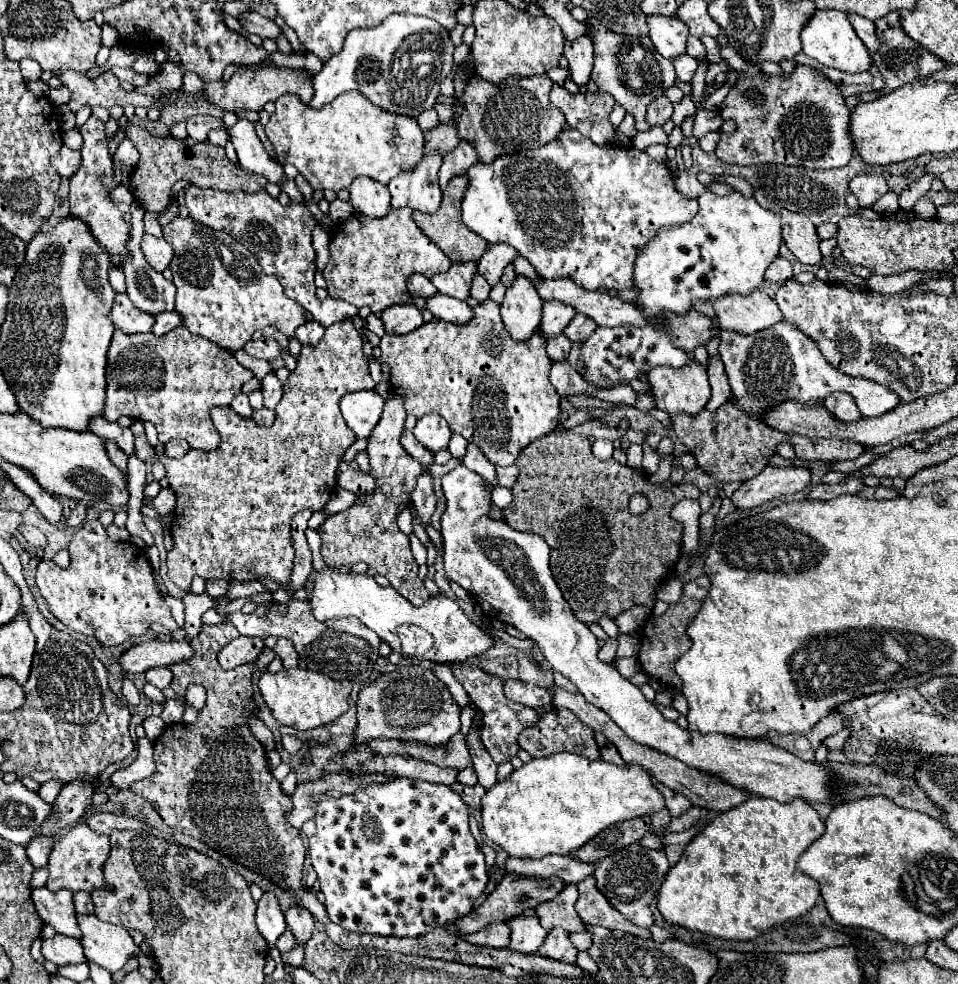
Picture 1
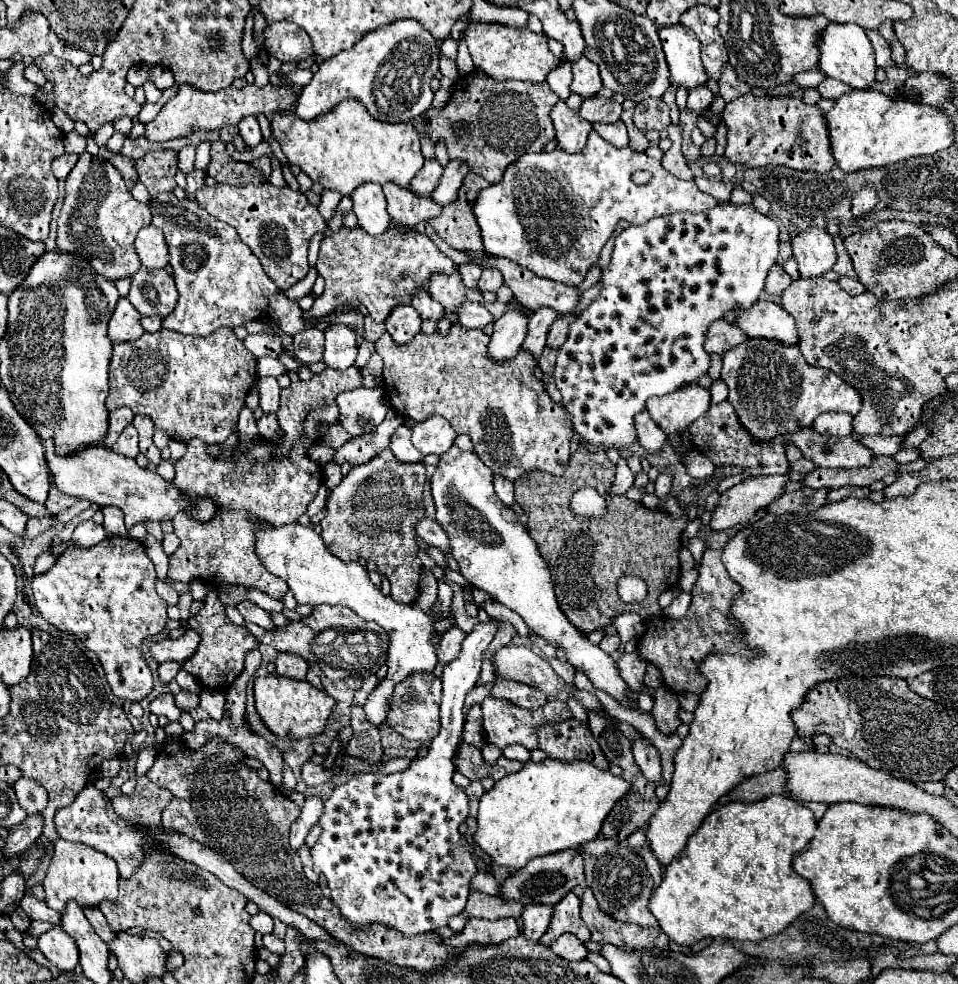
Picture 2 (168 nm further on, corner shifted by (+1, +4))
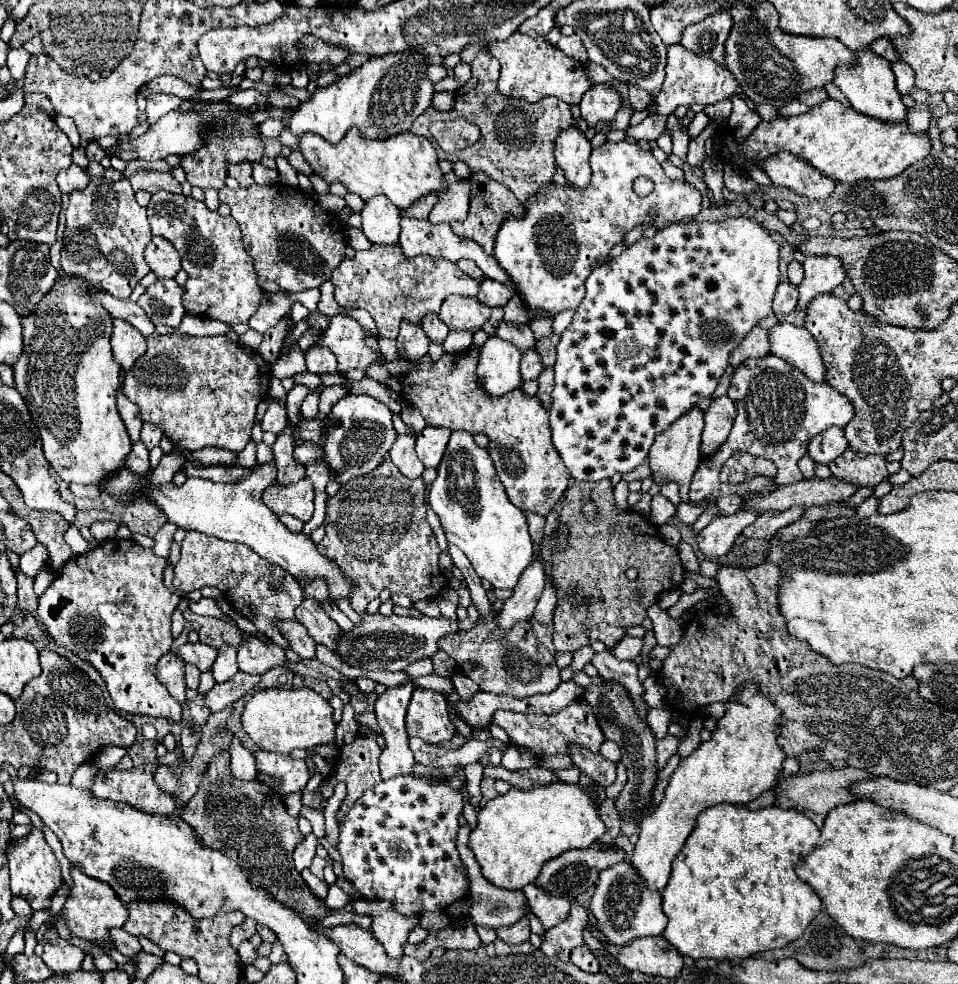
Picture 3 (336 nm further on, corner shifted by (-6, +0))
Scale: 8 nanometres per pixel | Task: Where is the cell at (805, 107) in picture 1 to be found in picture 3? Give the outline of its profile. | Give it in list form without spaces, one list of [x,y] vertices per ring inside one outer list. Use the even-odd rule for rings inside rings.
[[[779,152],[763,162],[763,168],[767,176],[783,188],[789,188],[801,196],[807,196],[811,200],[829,198],[835,182],[827,176],[821,176],[813,166],[805,164],[803,160],[795,158],[789,152]]]

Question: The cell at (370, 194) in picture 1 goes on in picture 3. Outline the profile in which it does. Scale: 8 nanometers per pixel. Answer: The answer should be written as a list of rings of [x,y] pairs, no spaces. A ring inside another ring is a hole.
[[[377,196],[369,200],[361,212],[363,218],[363,234],[373,244],[399,244],[399,222],[401,222],[401,210],[391,204],[389,198]]]

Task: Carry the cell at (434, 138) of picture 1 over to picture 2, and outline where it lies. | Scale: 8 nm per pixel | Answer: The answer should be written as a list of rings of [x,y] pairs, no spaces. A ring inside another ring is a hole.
[[[426,158],[424,168],[410,182],[410,190],[416,194],[430,196],[434,192],[434,188],[438,186],[440,176],[442,176],[442,164],[438,162],[438,158]]]

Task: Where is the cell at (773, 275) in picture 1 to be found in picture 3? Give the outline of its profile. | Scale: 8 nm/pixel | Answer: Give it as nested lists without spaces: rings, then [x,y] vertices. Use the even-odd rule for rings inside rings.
[[[783,282],[777,286],[777,294],[773,298],[773,312],[775,314],[791,314],[797,306],[797,286]]]

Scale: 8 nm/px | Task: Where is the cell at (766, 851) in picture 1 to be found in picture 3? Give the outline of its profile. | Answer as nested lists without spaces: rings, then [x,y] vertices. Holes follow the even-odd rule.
[[[717,804],[717,806],[711,806],[711,808],[703,810],[697,816],[695,830],[689,834],[685,846],[679,850],[679,856],[673,860],[671,878],[669,878],[669,884],[663,890],[663,914],[669,920],[665,932],[663,932],[663,938],[671,946],[675,946],[675,950],[681,956],[689,956],[693,960],[699,960],[699,958],[715,958],[719,962],[725,960],[729,964],[741,964],[741,960],[745,960],[745,958],[751,958],[751,956],[755,956],[759,952],[765,952],[765,950],[783,948],[789,942],[801,938],[803,932],[805,932],[805,928],[821,912],[823,902],[819,900],[819,896],[813,892],[813,888],[809,884],[805,884],[803,880],[797,878],[795,864],[799,862],[801,852],[811,852],[817,846],[817,842],[819,842],[819,828],[815,826],[813,820],[809,820],[803,812],[797,812],[797,810],[781,810],[777,806],[767,806],[767,808],[761,808],[761,810],[747,810],[745,806],[733,806],[733,804]]]

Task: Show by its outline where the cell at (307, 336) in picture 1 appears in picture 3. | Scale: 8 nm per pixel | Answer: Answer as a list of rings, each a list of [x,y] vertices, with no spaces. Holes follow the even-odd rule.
[[[313,346],[305,352],[305,360],[307,360],[307,370],[313,374],[335,374],[337,372],[335,356],[329,348]]]

